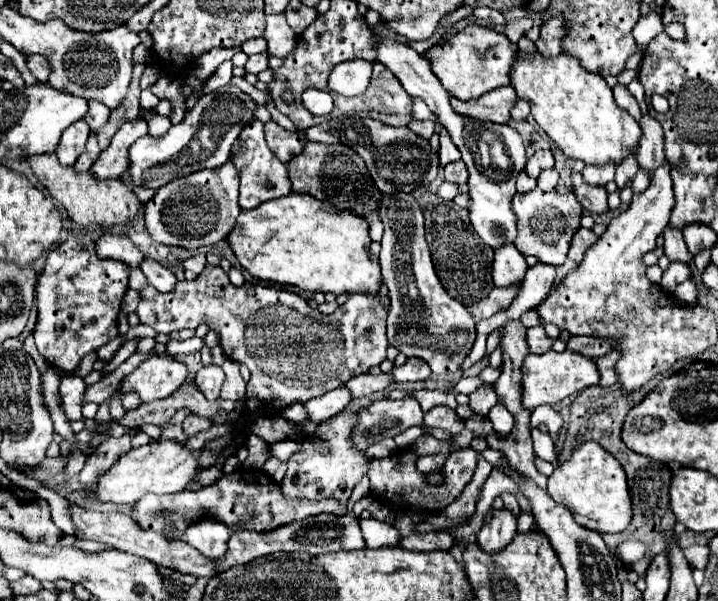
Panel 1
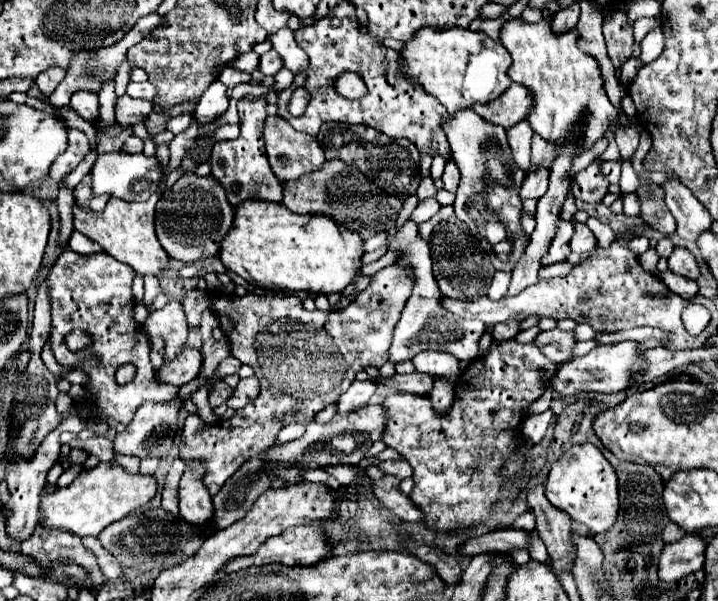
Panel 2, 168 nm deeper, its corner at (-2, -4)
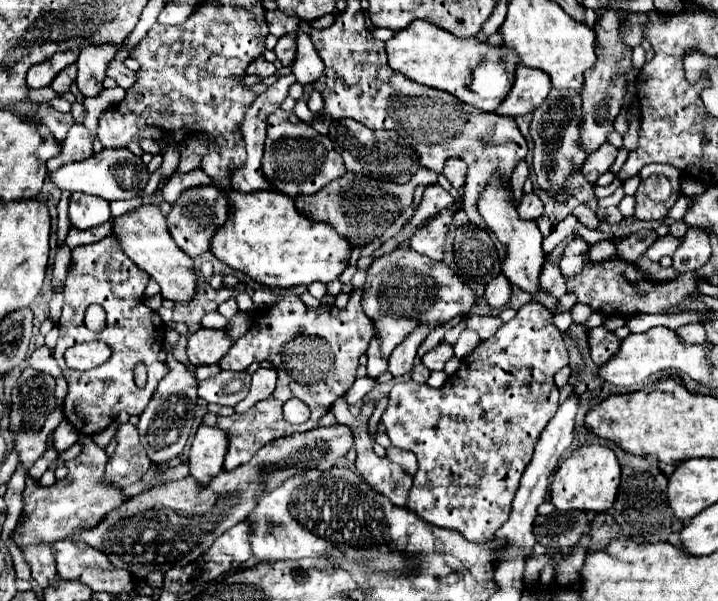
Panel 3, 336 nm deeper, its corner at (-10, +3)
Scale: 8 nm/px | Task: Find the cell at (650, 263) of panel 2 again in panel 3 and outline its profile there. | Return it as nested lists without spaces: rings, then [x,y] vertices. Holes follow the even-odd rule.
[[[663,236],[663,238],[657,238],[655,244],[645,252],[645,256],[653,262],[659,262],[661,256],[673,256],[677,248],[683,242],[684,237],[675,236]]]

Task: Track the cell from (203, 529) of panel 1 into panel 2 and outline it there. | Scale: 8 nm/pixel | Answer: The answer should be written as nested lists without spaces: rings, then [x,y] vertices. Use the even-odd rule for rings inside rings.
[[[193,461],[185,465],[179,481],[179,515],[199,527],[207,527],[211,523],[211,495],[203,477],[205,465],[201,461]]]

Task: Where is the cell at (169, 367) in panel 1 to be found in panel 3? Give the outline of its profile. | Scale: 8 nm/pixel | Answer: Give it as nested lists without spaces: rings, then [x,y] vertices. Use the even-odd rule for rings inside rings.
[[[201,328],[195,334],[189,336],[187,344],[187,356],[193,366],[207,366],[207,364],[217,364],[223,354],[231,348],[231,340],[223,330],[211,330],[211,328]]]

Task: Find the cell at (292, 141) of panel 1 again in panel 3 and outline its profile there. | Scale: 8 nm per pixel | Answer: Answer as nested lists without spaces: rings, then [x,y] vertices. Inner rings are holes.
[[[277,108],[267,120],[267,140],[263,154],[263,174],[277,190],[287,196],[313,194],[331,180],[345,174],[343,158],[335,152],[331,140],[313,130],[313,126],[301,122],[293,112]]]

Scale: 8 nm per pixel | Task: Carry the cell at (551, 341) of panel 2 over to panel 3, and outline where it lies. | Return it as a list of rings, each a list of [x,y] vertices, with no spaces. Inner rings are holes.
[[[599,326],[599,328],[589,328],[587,330],[587,344],[589,344],[591,360],[597,366],[601,366],[617,352],[619,338],[615,338],[613,332],[607,332],[603,326]]]

